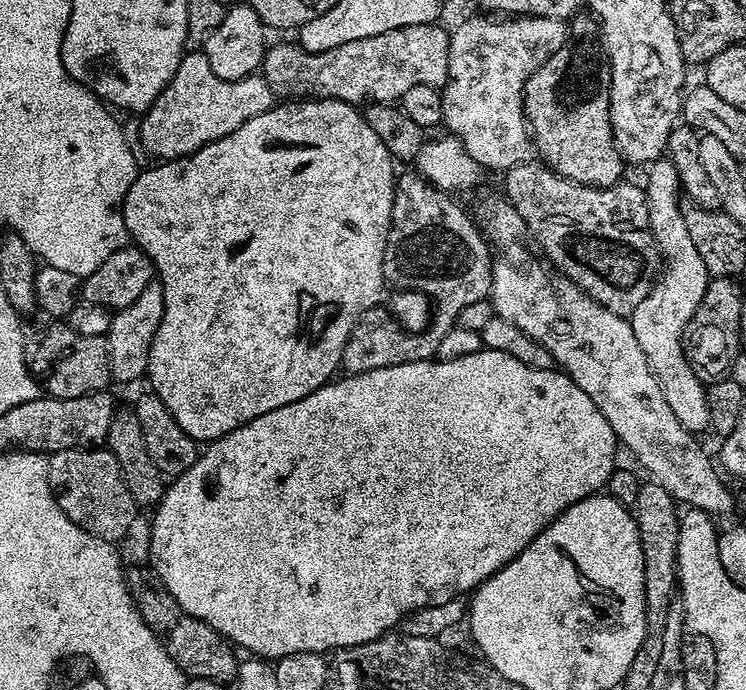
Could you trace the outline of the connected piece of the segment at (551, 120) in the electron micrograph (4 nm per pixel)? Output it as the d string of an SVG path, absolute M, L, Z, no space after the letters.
M573 35L557 52L552 52L534 74L530 74L524 87L524 122L528 125L535 151L536 148L540 151L539 159L552 171L591 188L608 188L611 184L621 183L623 176L620 175L626 169L626 162L616 149L612 133L606 57L601 45L592 40Z

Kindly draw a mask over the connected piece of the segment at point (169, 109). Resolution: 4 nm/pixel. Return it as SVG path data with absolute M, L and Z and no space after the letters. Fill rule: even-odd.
M192 50L181 55L162 94L158 94L148 111L139 117L140 146L145 153L156 156L152 158L157 161L177 160L202 150L204 144L234 134L238 126L250 122L250 118L258 118L258 114L273 106L274 97L263 75L223 80L210 70L203 51Z

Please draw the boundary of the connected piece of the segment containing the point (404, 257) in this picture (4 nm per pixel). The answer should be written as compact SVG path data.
M409 170L401 171L396 177L394 190L394 206L391 208L392 221L388 231L388 241L384 251L384 279L389 285L409 292L422 292L432 301L432 323L428 329L419 334L406 332L398 321L387 315L380 316L379 307L371 308L354 326L350 338L344 347L340 359L343 371L348 374L369 372L386 366L398 366L406 362L430 360L436 356L438 342L446 338L446 334L459 321L460 312L466 310L473 302L485 299L492 291L492 265L493 259L488 258L488 248L481 229L474 223L473 217L463 212L455 204L453 197L435 188L429 180L425 180L419 172Z

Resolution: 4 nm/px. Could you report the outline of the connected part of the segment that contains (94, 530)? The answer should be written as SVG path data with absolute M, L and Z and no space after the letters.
M107 447L71 448L51 453L48 481L60 509L82 530L113 542L120 542L131 530L138 506L126 486L118 458L114 458Z

